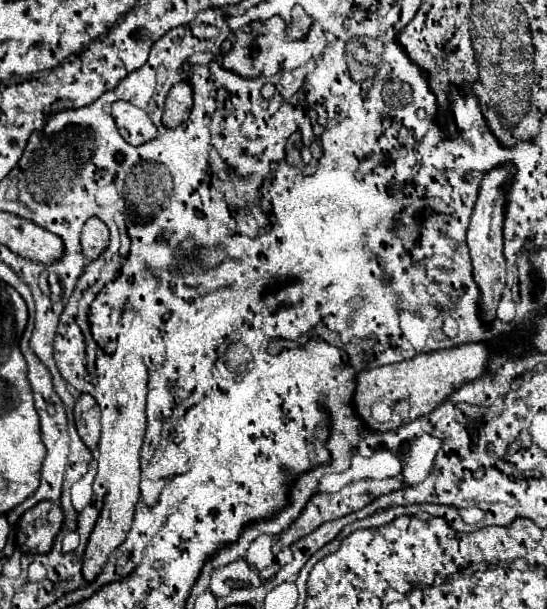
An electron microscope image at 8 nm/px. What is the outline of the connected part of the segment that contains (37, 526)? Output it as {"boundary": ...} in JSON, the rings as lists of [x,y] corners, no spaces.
{"boundary":[[[42,500],[20,518],[18,548],[26,554],[44,554],[54,546],[54,538],[64,526],[64,510],[58,502]]]}

